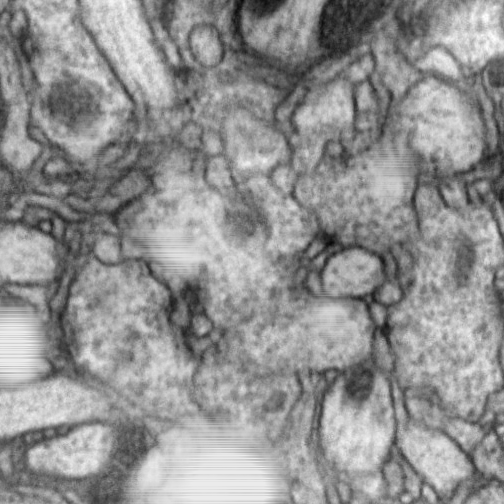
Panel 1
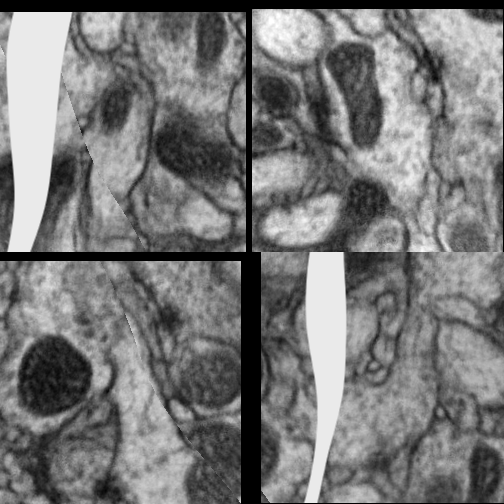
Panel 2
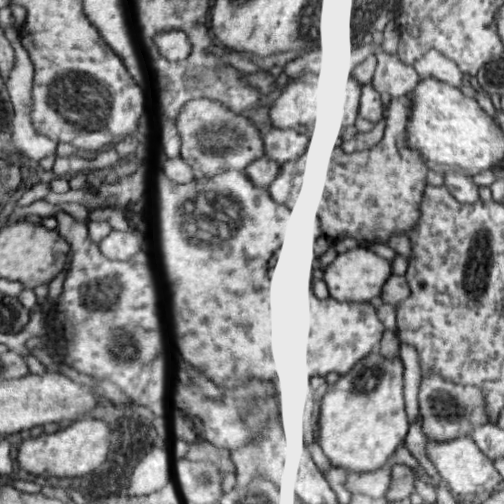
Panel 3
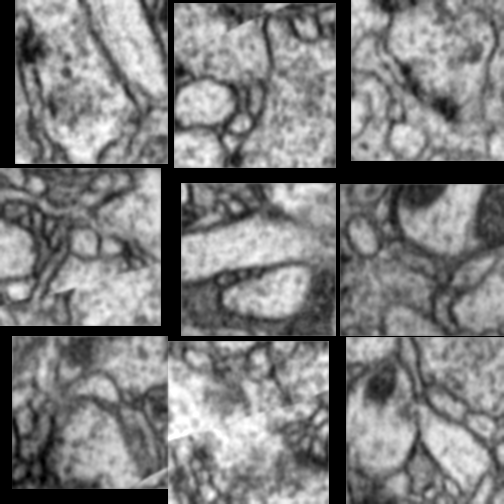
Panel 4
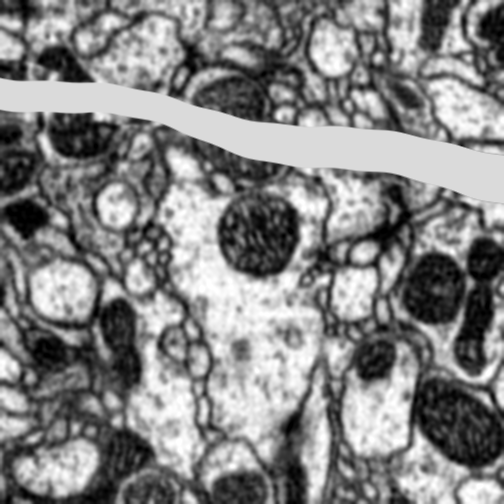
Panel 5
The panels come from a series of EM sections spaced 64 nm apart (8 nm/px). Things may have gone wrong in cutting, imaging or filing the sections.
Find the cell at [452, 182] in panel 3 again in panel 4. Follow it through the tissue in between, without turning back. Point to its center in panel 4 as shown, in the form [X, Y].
[307, 27]

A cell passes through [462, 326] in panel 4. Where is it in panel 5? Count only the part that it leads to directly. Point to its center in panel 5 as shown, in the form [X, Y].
[333, 51]

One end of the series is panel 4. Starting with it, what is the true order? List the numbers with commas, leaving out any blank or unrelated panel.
4, 1, 3, 2, 5

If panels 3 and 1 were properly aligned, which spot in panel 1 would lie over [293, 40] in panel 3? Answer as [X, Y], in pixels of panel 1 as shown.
[317, 40]

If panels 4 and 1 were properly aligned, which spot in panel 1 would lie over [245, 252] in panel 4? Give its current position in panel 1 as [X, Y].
[51, 411]

